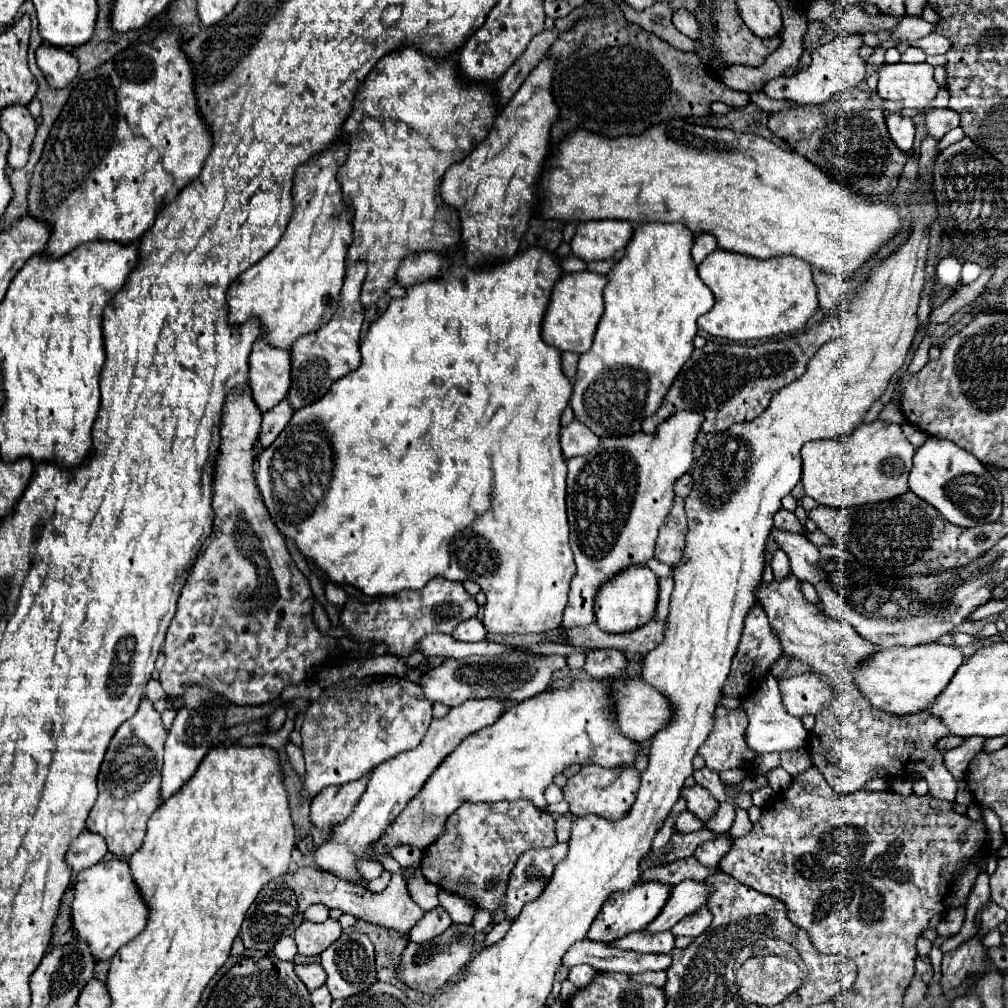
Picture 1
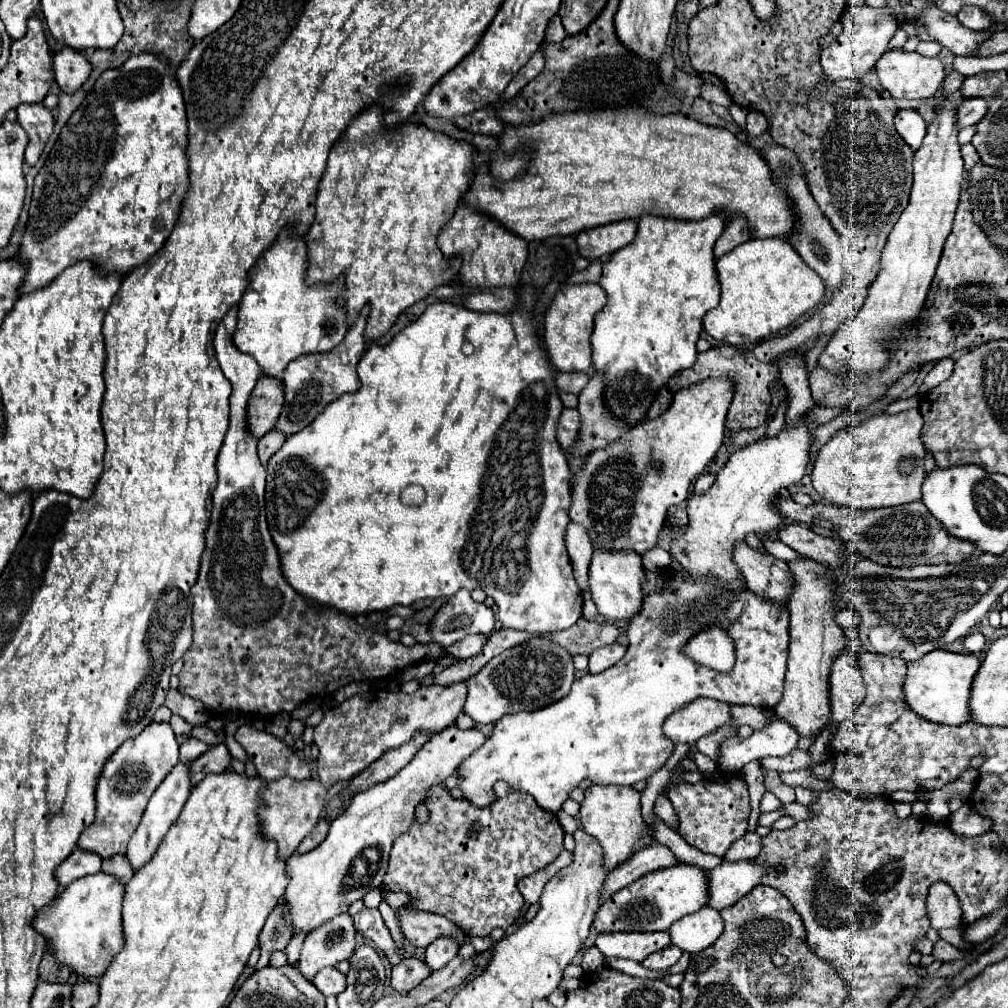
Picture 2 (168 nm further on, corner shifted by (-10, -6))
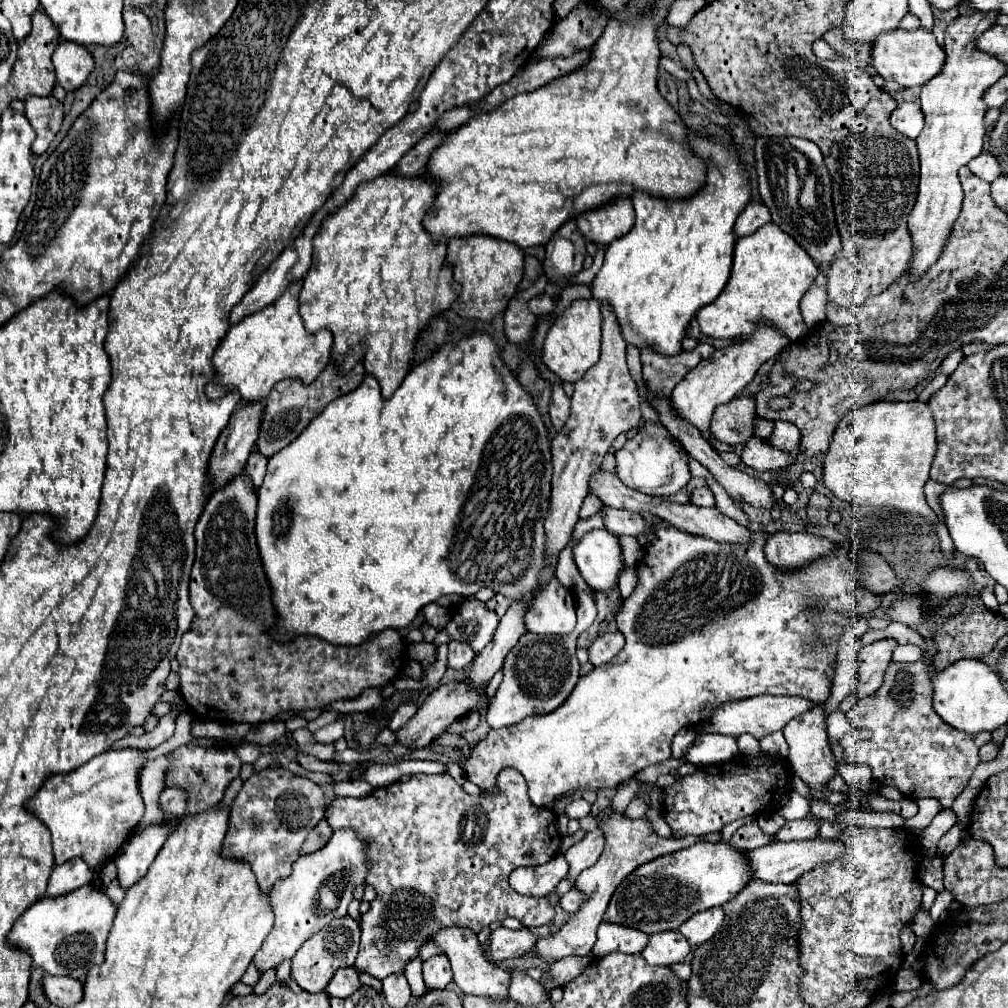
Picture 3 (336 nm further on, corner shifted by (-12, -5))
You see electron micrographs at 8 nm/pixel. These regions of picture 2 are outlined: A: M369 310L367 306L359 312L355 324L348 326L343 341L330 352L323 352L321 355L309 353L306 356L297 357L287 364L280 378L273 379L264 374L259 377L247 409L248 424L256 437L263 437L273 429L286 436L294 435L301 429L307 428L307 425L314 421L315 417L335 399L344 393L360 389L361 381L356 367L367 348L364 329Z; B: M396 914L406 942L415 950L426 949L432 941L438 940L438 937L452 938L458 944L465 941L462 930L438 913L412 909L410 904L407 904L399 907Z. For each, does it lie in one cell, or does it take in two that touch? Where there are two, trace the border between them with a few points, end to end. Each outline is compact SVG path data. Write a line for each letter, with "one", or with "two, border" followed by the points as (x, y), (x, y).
A: two, border (280, 378), (283, 386), (283, 406), (274, 428)
B: one

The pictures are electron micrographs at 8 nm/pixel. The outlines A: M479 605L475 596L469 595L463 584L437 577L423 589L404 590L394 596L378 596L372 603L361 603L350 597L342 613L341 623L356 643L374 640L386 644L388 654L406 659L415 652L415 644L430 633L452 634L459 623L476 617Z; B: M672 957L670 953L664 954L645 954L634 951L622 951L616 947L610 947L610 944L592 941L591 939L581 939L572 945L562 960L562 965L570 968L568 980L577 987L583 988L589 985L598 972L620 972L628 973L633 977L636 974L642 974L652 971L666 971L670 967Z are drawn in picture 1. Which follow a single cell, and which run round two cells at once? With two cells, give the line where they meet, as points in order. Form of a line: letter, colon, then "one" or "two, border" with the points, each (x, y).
A: one
B: two, border (570, 968), (575, 964), (586, 963), (598, 971)

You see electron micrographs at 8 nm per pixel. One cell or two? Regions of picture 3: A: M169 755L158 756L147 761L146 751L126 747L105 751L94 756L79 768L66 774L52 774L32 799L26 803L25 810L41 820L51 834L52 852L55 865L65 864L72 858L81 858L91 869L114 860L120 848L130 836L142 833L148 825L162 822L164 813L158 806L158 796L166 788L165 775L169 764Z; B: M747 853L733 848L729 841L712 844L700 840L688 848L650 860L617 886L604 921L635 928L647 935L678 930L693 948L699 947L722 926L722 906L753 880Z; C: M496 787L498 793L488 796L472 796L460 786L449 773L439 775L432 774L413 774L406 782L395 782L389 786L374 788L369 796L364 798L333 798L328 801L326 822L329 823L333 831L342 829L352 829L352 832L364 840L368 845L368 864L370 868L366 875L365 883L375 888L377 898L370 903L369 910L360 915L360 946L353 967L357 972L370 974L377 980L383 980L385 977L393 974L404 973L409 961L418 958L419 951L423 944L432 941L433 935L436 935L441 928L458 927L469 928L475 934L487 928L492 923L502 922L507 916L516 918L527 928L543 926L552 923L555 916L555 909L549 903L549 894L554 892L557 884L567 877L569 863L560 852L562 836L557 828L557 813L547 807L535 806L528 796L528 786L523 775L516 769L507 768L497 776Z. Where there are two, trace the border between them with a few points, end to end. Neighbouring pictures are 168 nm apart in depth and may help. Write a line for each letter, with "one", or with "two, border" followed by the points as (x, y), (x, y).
A: two, border (146, 759), (140, 766), (137, 779), (144, 813), (135, 826), (134, 834)
B: two, border (721, 907), (708, 907), (695, 912), (678, 929)
C: two, border (558, 853), (544, 863), (517, 867), (508, 876), (509, 884), (518, 893), (547, 896)

